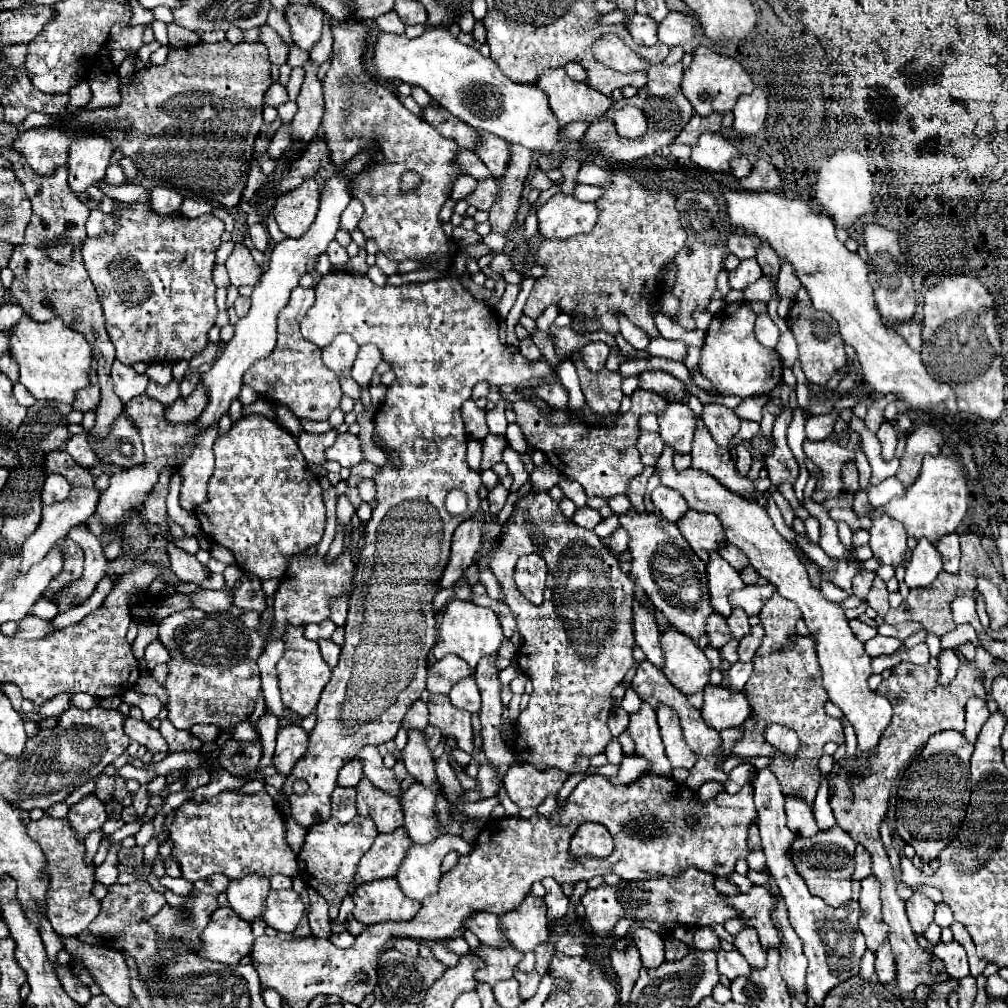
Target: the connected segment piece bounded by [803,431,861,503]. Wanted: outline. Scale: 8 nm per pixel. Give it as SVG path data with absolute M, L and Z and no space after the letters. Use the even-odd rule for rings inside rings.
M847 431L847 445L837 443L837 435L831 433L823 441L803 441L803 451L805 455L817 465L821 471L821 481L817 483L817 489L813 491L811 499L815 503L823 503L827 499L839 497L845 487L843 487L843 467L845 463L855 463L855 451L861 447L861 439L855 431Z

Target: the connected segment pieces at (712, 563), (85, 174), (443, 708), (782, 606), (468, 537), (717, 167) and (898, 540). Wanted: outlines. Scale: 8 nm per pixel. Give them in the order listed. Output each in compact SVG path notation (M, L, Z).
M717 553L711 555L707 563L707 579L709 579L709 603L711 607L723 615L731 615L731 603L729 595L733 589L741 589L745 583L741 581L741 575Z
M89 135L89 139L71 141L67 163L71 191L79 195L87 187L95 185L95 181L103 179L111 155L113 143L109 143L109 139L97 139L97 135Z
M431 695L427 702L429 724L439 727L443 735L455 737L459 749L473 753L473 729L471 729L471 713L461 711L451 705L448 695Z
M775 593L761 611L761 623L765 627L765 639L757 649L759 657L765 657L781 649L789 641L789 633L795 633L795 623L801 617L799 607Z
M481 501L479 513L471 521L465 521L457 527L457 531L453 535L453 545L451 545L451 555L449 555L447 567L443 569L443 575L439 579L439 589L453 587L453 583L473 563L475 553L481 547L481 527L483 527L483 517L481 515L487 509L489 509L489 503Z
M703 133L699 141L693 145L691 161L705 171L713 173L729 173L731 159L741 157L737 147L733 147L727 139L713 133Z
M881 515L877 521L873 521L869 547L879 565L899 567L905 561L907 553L905 537L907 537L905 527L901 527L901 523L897 523L889 515Z

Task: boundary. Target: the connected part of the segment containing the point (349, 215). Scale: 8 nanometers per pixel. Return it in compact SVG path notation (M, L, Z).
M353 198L341 215L339 227L351 233L357 227L363 213L362 203Z

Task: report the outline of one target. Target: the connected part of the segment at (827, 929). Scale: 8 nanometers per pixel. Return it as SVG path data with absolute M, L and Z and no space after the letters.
M761 769L757 773L757 783L755 783L755 807L757 807L757 825L761 831L763 855L767 857L767 869L771 871L771 875L775 877L781 889L781 897L789 911L789 921L805 943L805 955L809 959L807 991L809 991L809 997L813 997L813 1001L821 1007L825 995L835 985L859 973L861 957L867 949L865 937L861 935L861 929L859 929L861 909L857 901L849 901L835 909L825 905L823 899L809 893L803 877L797 873L797 869L793 867L793 861L789 859L789 847L793 845L795 833L789 831L787 827L783 805L785 805L785 795L781 793L777 777L769 769Z

